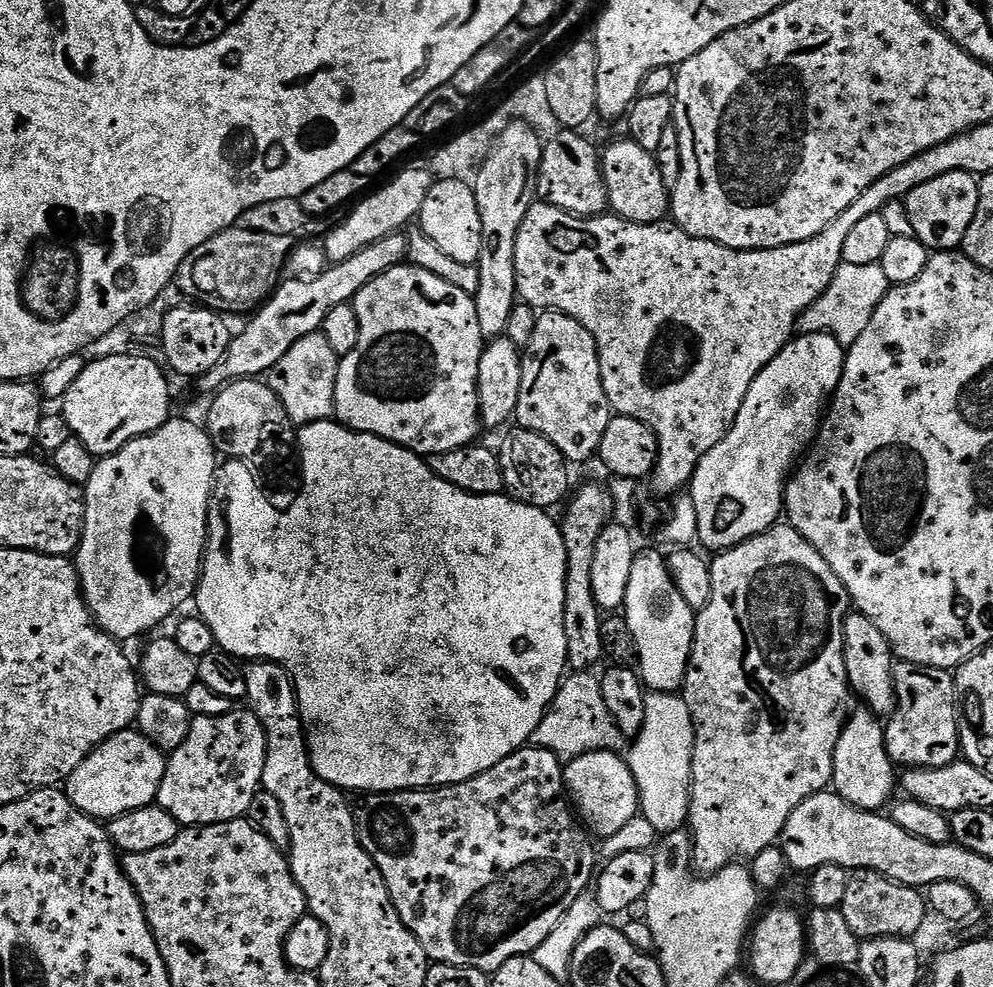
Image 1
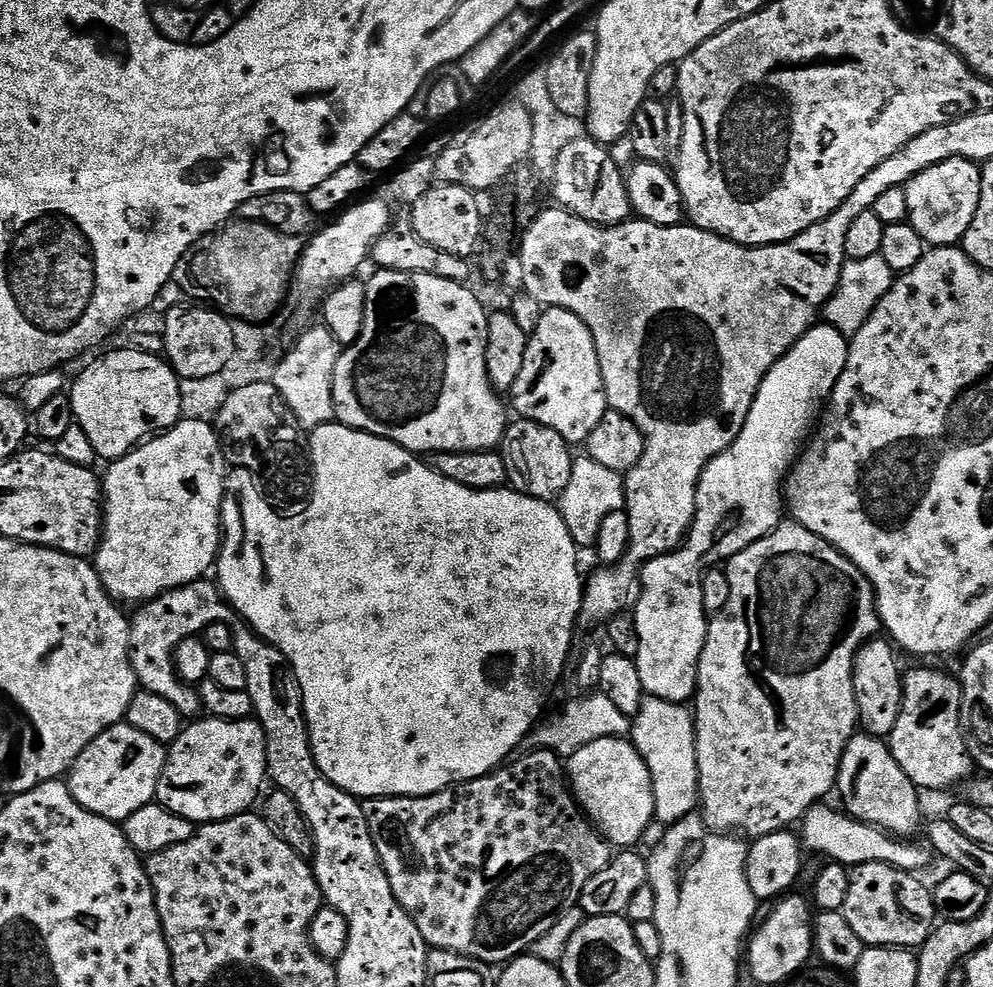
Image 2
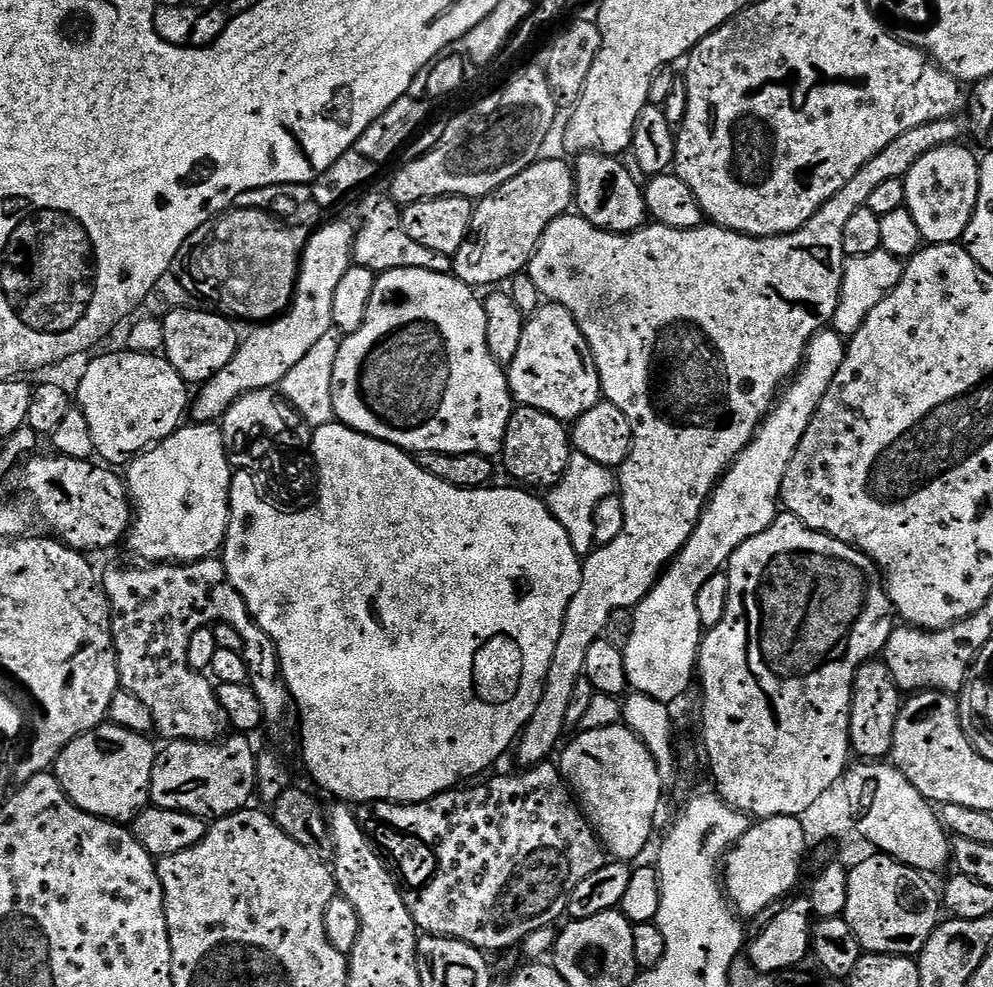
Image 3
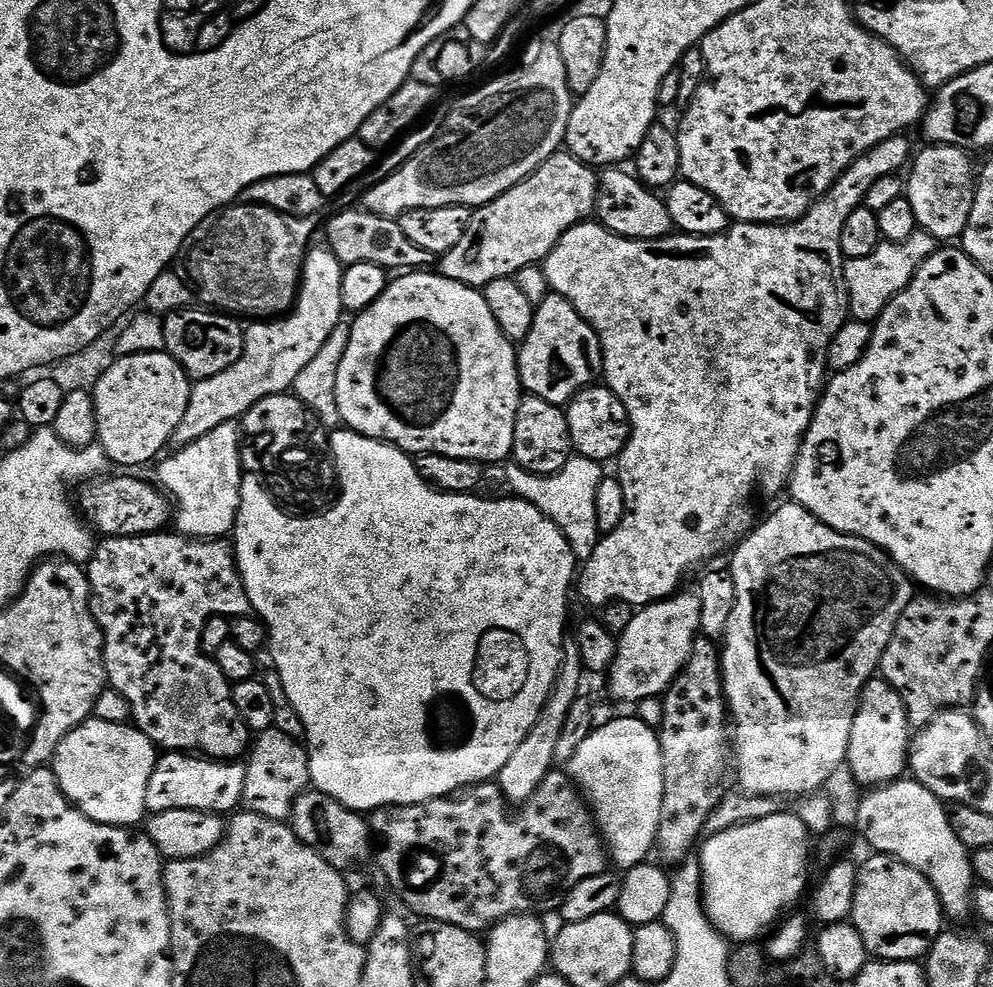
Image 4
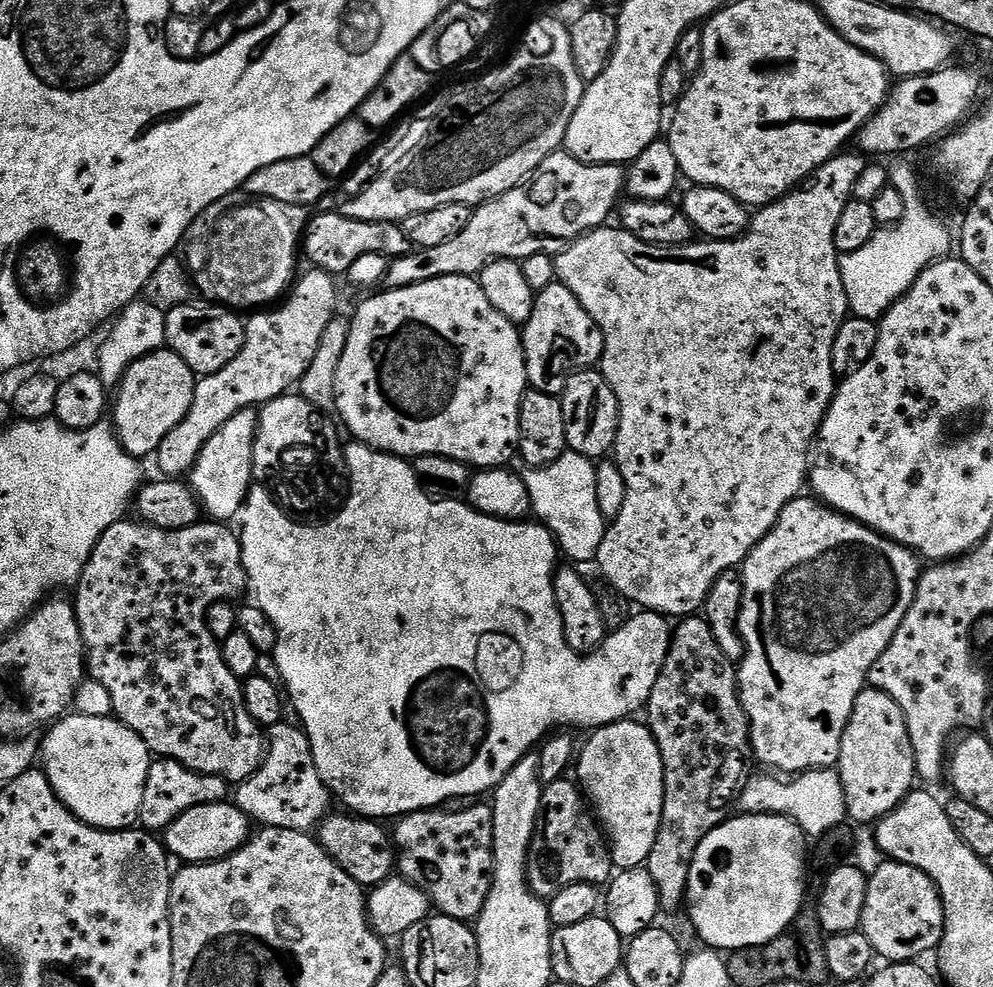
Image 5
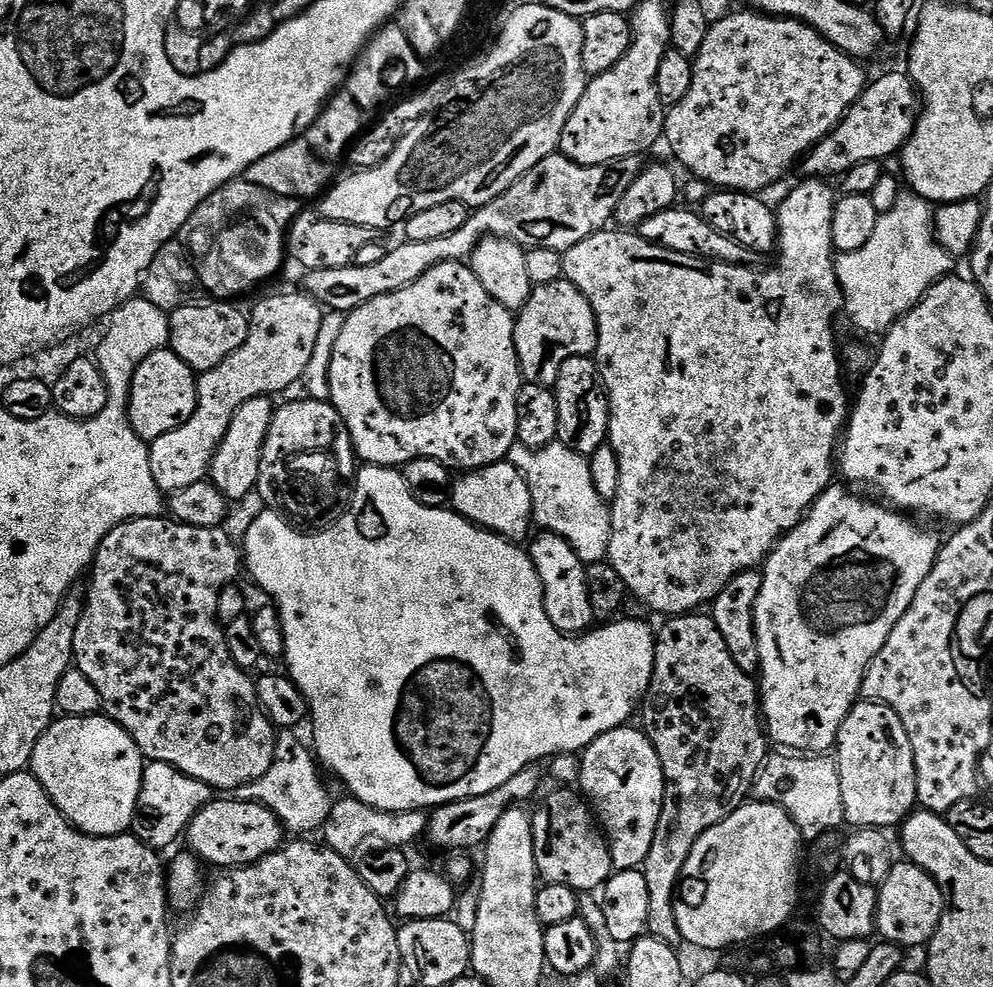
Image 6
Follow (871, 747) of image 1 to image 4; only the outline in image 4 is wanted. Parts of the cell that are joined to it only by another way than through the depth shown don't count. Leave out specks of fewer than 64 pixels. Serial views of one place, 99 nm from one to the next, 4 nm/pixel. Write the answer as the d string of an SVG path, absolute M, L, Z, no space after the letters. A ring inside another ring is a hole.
M911 778L893 780L891 784L873 787L865 791L860 798L858 818L855 831L864 835L866 843L872 847L873 853L881 856L893 856L906 866L918 870L934 886L940 896L940 904L945 913L964 916L974 908L974 873L970 849L962 846L958 834L954 834L954 826L948 817L949 809L926 786Z

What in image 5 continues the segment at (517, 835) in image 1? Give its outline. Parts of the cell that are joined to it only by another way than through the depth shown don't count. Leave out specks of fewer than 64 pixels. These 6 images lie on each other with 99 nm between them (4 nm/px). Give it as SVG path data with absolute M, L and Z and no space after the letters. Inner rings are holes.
M565 778L544 788L526 871L532 893L541 898L551 898L574 882L604 886L611 881L614 865L610 845L575 779ZM472 802L469 808L460 808L457 812L444 812L448 810L425 810L423 812L409 812L407 816L401 816L395 821L396 829L391 829L390 837L391 843L395 849L395 867L398 869L399 875L403 876L405 880L409 880L414 886L418 886L418 890L422 890L428 895L429 905L439 915L449 916L455 920L462 920L465 922L475 921L476 917L480 915L482 906L486 902L486 898L490 894L490 886L492 885L492 809L484 806L479 808L479 803Z

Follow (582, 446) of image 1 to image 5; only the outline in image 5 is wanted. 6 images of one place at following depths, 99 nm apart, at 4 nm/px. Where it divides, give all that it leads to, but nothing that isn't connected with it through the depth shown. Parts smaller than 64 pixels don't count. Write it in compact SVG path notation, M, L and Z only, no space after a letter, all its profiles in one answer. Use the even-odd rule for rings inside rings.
M555 283L546 286L546 290L536 293L534 310L530 318L522 325L522 339L524 341L524 361L529 385L535 391L545 392L551 396L559 396L564 390L564 383L576 372L592 370L599 365L600 355L604 353L604 335L599 326L586 314L582 302L565 284Z

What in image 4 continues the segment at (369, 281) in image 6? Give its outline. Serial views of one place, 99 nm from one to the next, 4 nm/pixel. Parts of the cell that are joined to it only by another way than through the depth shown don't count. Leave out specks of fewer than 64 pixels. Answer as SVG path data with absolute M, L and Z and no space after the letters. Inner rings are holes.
M567 151L557 152L521 184L473 211L458 246L439 257L439 275L483 290L490 282L515 277L522 266L540 264L564 232L595 213L597 183L597 173L589 165Z

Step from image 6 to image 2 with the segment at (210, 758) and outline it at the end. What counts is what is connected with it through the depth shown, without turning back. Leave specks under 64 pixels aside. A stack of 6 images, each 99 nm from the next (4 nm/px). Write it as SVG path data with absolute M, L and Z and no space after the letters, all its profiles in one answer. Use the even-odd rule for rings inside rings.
M211 579L195 580L185 588L165 592L157 600L149 600L131 613L128 630L128 657L136 675L136 683L143 691L153 692L170 702L184 718L194 718L201 711L199 693L185 684L176 673L175 652L186 637L203 633L208 625L221 623L226 617L226 604L221 592Z

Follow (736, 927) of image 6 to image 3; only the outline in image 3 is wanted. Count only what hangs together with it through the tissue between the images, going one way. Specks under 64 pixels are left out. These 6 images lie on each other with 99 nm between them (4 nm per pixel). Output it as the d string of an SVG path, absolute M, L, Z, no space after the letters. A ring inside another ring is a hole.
M772 816L753 823L752 829L728 851L722 868L726 895L733 909L741 917L760 916L775 900L782 899L799 882L800 863L805 863L808 847L797 817Z

